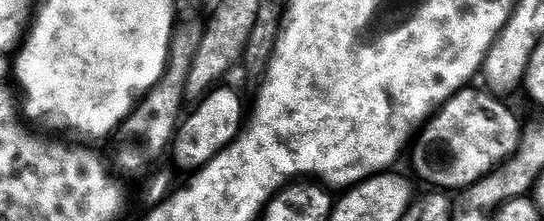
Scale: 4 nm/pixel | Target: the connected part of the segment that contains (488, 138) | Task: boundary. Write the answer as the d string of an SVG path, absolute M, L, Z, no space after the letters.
M476 86L463 88L455 92L445 104L441 104L438 111L419 129L412 148L412 168L425 180L432 184L433 189L463 190L472 187L489 172L501 167L504 161L516 151L518 141L522 135L522 124L516 121L516 116L507 108L503 99L497 98L487 90L479 92Z

